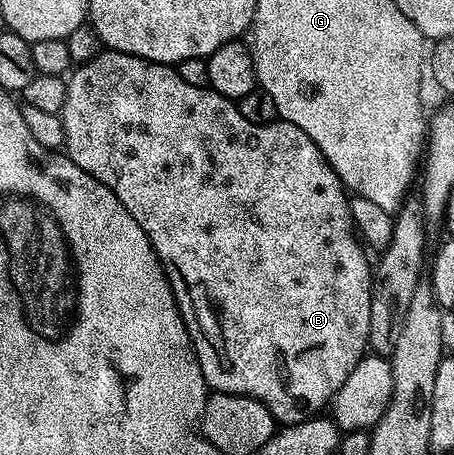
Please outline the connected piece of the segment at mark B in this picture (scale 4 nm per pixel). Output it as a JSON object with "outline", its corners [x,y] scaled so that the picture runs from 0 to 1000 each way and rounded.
{"outline":[[[225,112],[207,132],[163,147],[150,180],[148,224],[130,248],[143,297],[141,341],[165,356],[174,374],[192,374],[200,391],[227,400],[227,409],[236,409],[236,418],[244,418],[253,435],[280,453],[280,470],[297,479],[315,514],[324,514],[359,582],[366,618],[385,646],[390,679],[412,716],[425,776],[434,782],[434,802],[443,807],[454,846],[474,862],[551,870],[568,879],[619,936],[643,936],[692,921],[705,908],[698,903],[731,881],[747,848],[764,840],[773,813],[782,813],[795,785],[806,780],[824,609],[817,571],[813,580],[804,565],[806,547],[782,508],[764,415],[703,321],[694,321],[694,312],[685,312],[685,303],[676,303],[659,277],[641,277],[641,268],[630,264],[612,259],[597,273],[544,268],[544,259],[526,251],[515,222],[482,209],[458,189],[412,189],[412,180],[394,171],[388,147],[344,141],[278,114]]]}

